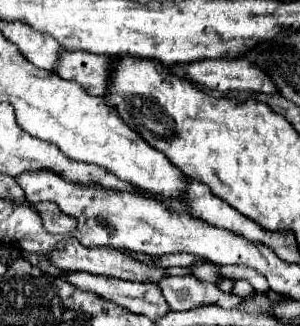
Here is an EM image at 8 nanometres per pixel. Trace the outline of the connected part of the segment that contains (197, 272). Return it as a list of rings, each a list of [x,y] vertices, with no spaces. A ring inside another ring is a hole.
[[[200,264],[200,266],[194,266],[192,268],[192,272],[194,272],[194,276],[198,278],[198,280],[202,280],[202,282],[216,282],[220,276],[218,276],[218,272],[216,272],[216,268],[212,266],[212,264]]]

